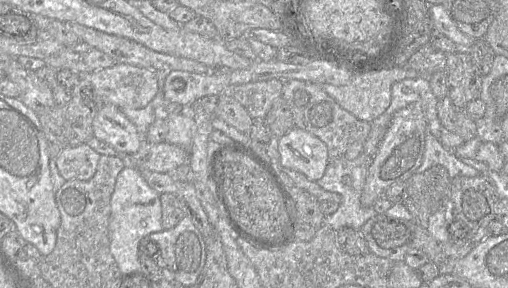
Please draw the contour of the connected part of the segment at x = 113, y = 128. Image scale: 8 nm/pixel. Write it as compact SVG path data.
M108 103L94 117L93 133L95 138L107 143L123 156L136 153L143 136L121 108Z

